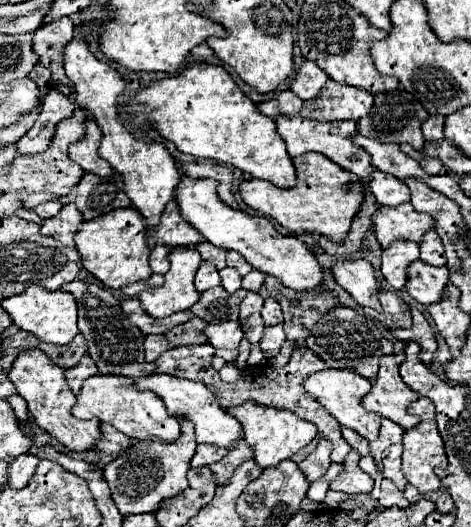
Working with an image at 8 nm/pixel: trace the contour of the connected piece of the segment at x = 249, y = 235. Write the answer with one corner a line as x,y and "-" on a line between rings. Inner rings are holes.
182,174
180,184
174,190
174,200
180,208
180,216
184,216
204,240
224,250
236,250
254,270
280,278
292,290
316,290
322,286
322,268
306,244
294,236
282,236
268,218
250,216
224,204
218,196
218,180
190,178

